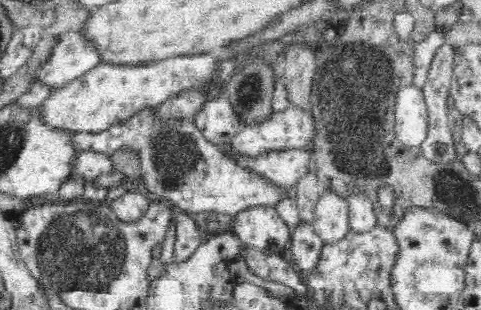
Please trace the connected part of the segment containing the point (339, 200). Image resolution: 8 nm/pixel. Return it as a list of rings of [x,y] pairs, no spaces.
[[[322,191],[315,208],[312,229],[324,245],[340,242],[349,233],[348,205],[342,196]]]

